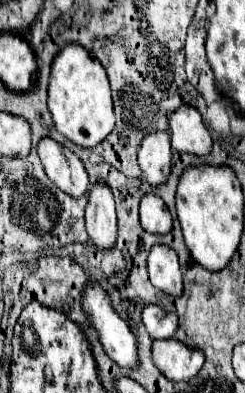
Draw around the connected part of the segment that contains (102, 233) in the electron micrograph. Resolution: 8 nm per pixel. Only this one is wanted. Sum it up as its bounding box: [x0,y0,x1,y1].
[85,181,117,249]

